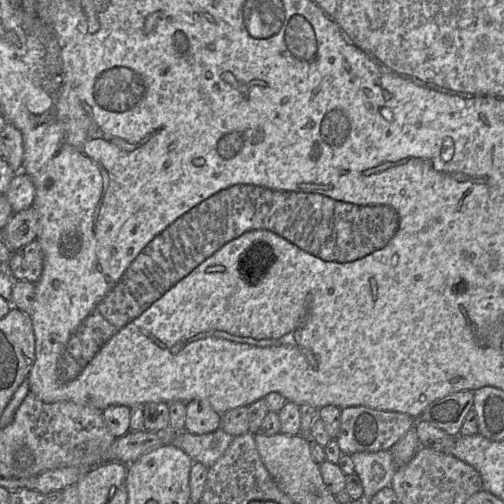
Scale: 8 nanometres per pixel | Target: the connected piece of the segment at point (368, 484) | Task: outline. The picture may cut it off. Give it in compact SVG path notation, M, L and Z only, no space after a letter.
M390 450L358 452L350 457L354 472L363 486L363 501L367 503L381 489L391 486L392 478L399 467Z

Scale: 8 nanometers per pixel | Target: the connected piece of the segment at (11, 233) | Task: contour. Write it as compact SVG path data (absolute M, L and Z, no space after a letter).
M30 206L14 213L2 231L7 247L12 252L21 250L38 236L39 222L36 211Z

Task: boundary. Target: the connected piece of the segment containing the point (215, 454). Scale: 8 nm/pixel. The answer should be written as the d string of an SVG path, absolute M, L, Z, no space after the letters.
M221 428L201 435L184 430L175 434L171 444L183 450L194 462L209 469L224 454L233 439L234 436Z

